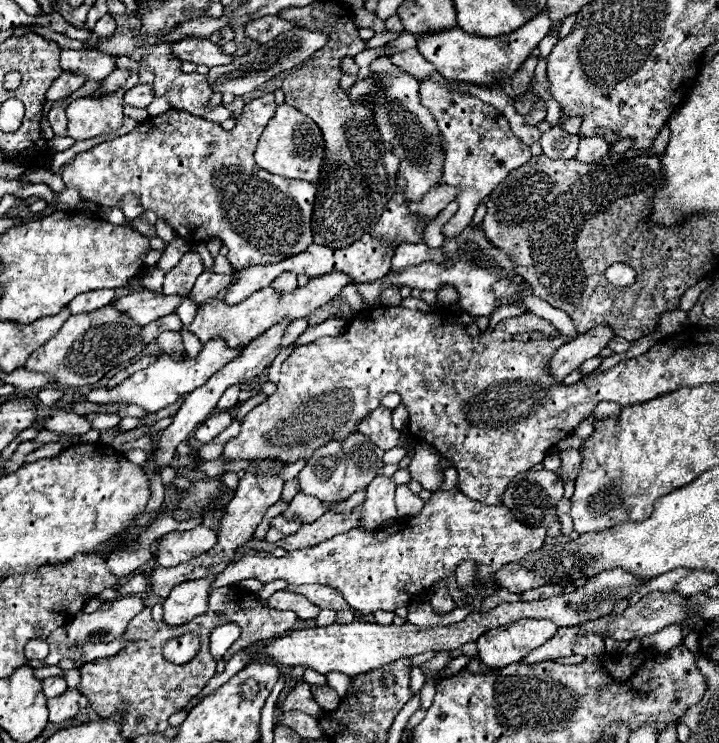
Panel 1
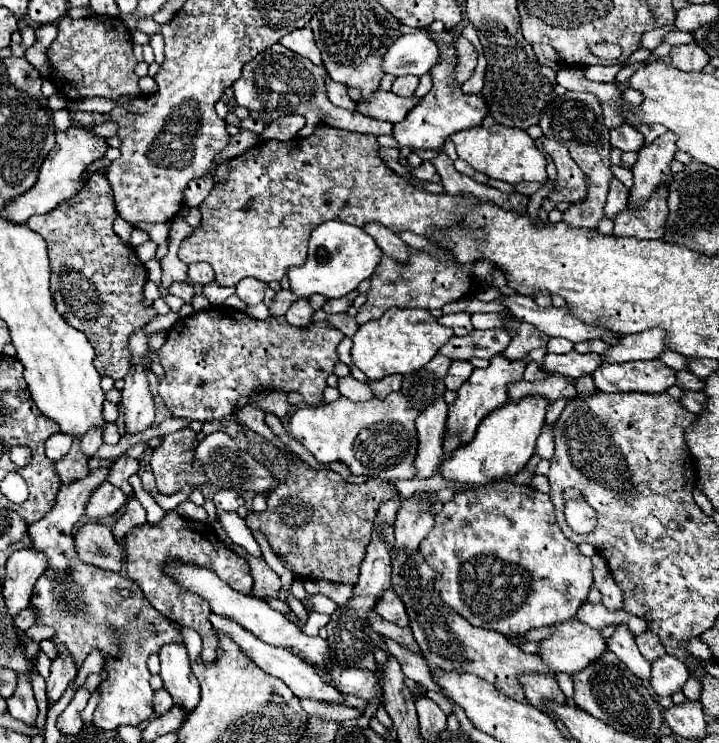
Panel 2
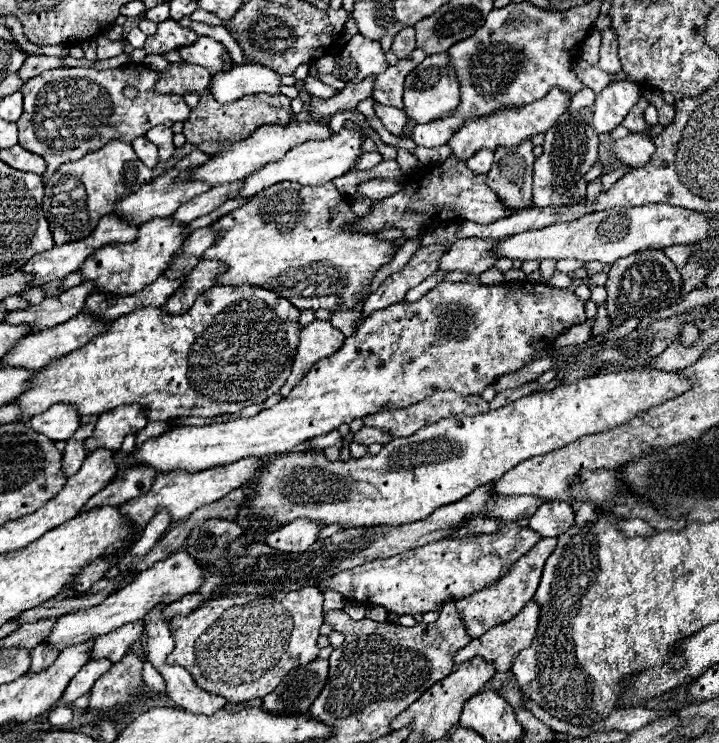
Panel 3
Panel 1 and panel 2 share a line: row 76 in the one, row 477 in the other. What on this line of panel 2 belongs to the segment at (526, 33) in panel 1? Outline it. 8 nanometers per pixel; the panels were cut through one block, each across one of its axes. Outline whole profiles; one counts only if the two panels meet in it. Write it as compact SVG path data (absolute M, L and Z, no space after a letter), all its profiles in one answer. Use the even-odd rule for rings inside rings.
M526 396L514 404L504 404L502 408L496 408L480 422L472 442L460 446L452 454L452 458L444 460L442 476L446 480L462 482L470 488L514 476L516 472L520 472L526 466L526 462L534 454L534 446L542 432L548 406L550 406L548 398Z

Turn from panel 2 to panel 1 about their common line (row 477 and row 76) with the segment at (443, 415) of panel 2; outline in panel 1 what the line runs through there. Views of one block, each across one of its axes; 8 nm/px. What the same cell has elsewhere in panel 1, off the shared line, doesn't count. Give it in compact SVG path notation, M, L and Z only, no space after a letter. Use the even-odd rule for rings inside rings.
M410 48L410 50L404 50L404 52L396 52L396 54L390 56L390 60L392 60L394 66L402 68L404 72L410 72L418 80L428 80L436 72L436 66L428 64L428 60L424 60L424 56L416 48Z

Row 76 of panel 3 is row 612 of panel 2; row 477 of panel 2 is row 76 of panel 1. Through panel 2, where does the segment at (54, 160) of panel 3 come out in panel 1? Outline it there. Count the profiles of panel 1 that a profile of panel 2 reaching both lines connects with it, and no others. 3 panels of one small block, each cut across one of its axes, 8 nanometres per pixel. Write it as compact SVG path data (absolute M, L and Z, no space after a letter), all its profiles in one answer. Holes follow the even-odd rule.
M62 50L60 64L64 72L84 72L86 80L104 80L118 68L114 56L98 50Z

